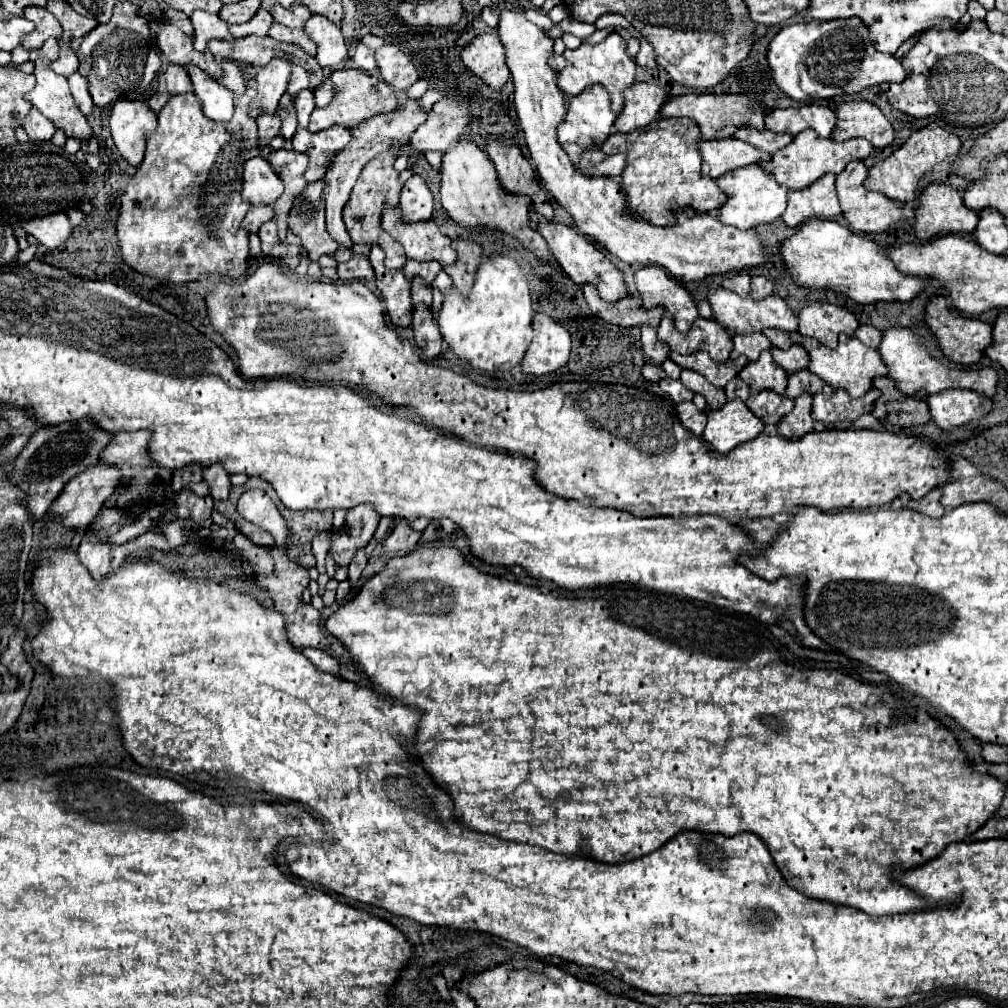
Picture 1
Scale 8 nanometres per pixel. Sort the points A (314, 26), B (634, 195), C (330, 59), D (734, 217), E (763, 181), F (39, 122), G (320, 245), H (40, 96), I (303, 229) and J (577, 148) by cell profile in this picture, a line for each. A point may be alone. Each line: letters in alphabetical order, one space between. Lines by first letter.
A C
B
D E
F
G I
H
J

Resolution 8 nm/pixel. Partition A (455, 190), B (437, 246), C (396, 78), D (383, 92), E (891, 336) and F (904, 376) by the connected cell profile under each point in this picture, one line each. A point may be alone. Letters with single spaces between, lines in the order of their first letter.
A
B
C
D
E F

